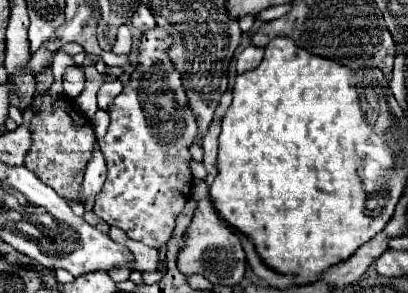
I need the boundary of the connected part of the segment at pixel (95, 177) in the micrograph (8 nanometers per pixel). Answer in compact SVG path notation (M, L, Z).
M95 140L95 144L93 144L93 158L91 158L91 162L87 162L85 180L83 180L83 200L87 200L89 196L97 196L101 192L105 176L107 176L105 158L103 158L103 152L99 148L99 142Z

